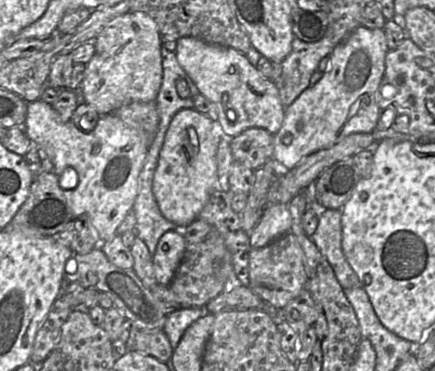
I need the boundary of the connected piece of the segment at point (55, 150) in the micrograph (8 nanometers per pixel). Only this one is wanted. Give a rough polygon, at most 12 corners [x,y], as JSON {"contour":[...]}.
{"contour":[[28,103],[24,130],[45,148],[74,218],[99,240],[132,211],[149,148],[114,113],[85,133]]}

